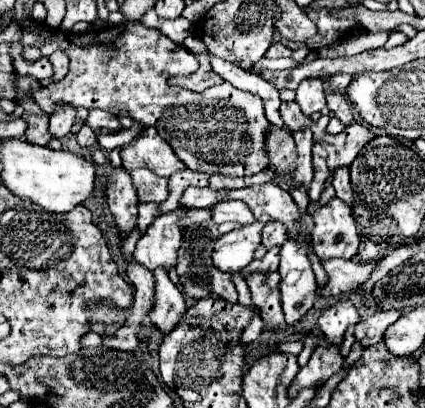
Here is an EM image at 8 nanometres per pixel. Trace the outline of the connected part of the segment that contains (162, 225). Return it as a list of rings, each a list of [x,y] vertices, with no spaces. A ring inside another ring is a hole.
[[[178,206],[176,210],[154,218],[154,222],[146,228],[146,234],[138,240],[134,258],[138,258],[138,262],[142,262],[148,270],[158,266],[166,266],[166,270],[170,270],[182,238],[178,224],[186,212],[188,208]]]

